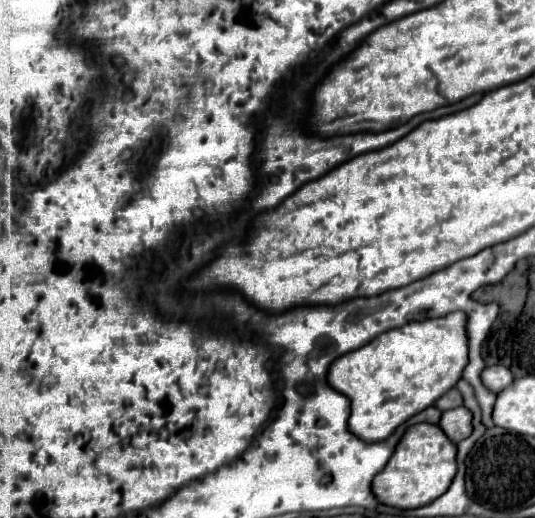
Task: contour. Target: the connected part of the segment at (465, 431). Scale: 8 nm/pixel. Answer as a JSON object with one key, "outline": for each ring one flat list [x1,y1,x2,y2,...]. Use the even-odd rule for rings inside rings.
{"outline":[[464,406,454,408,454,410,446,410,446,412,442,412,438,426,444,430,444,434,454,444,458,444,460,440,464,440,472,434,472,414]]}

